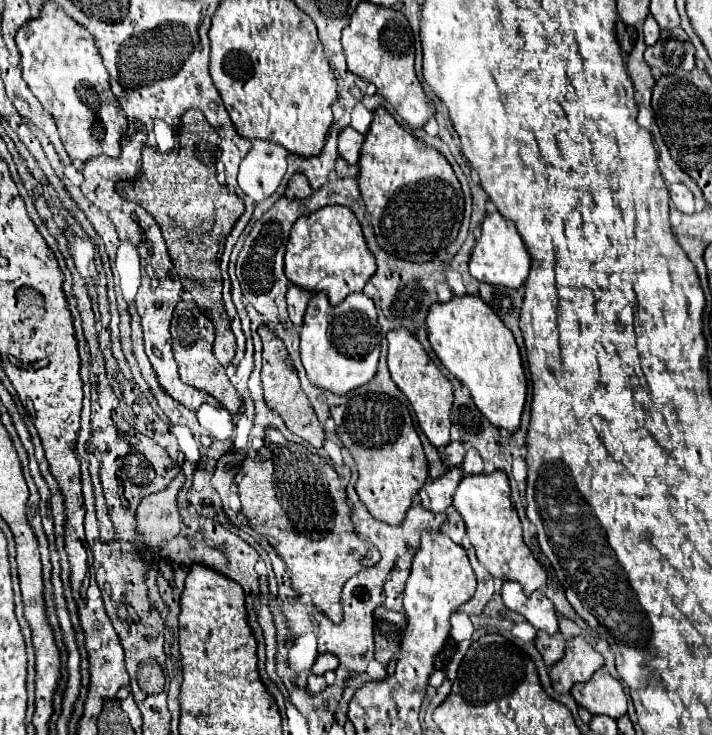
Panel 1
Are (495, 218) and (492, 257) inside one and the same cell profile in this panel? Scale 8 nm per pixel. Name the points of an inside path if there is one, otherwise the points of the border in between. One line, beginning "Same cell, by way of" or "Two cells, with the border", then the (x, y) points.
Same cell, by way of (495, 250)

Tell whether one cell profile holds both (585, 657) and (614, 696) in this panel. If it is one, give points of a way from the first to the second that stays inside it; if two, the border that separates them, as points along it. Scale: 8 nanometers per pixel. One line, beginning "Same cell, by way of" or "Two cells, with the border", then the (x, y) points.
Two cells, with the border (570, 693), (571, 688), (576, 683), (586, 682), (594, 676), (597, 670), (604, 667)

